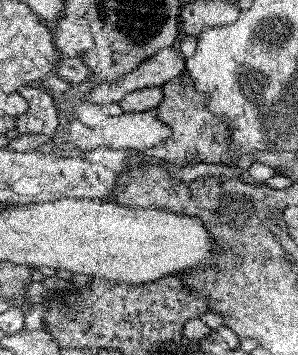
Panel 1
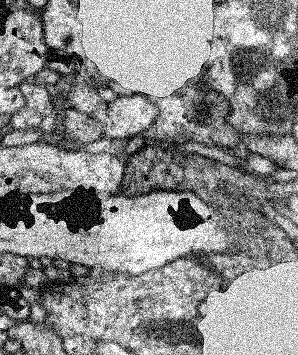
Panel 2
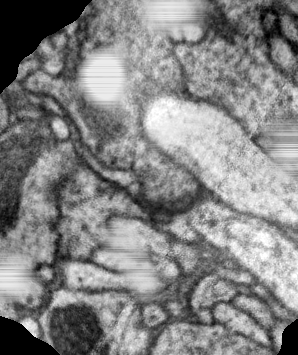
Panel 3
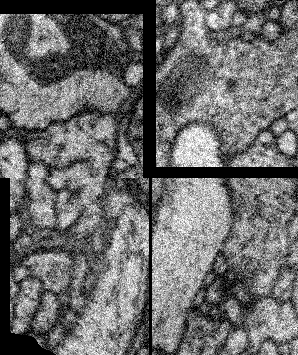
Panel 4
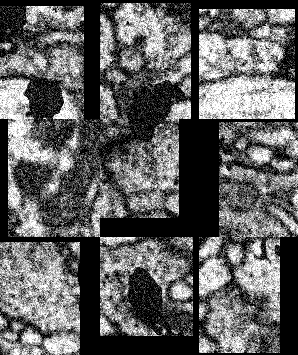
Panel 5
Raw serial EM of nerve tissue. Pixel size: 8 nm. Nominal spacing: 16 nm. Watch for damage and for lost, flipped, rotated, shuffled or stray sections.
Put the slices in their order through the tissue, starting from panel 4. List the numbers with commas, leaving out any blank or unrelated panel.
4, 3, 1, 5, 2

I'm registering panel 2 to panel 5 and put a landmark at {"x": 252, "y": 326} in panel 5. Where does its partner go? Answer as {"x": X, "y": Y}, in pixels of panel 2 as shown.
{"x": 192, "y": 92}

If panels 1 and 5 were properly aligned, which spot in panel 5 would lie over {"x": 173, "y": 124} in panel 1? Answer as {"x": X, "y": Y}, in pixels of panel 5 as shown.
{"x": 220, "y": 340}

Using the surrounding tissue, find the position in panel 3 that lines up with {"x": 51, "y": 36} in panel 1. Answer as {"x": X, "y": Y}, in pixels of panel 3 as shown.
{"x": 151, "y": 352}

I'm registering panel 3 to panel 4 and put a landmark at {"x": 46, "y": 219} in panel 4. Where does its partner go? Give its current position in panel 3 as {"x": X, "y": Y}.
{"x": 159, "y": 283}

